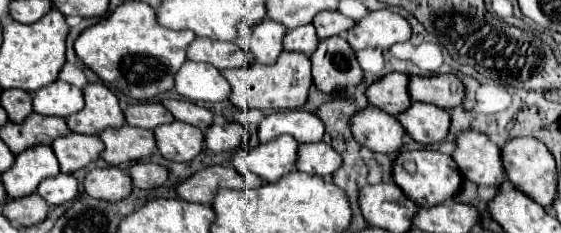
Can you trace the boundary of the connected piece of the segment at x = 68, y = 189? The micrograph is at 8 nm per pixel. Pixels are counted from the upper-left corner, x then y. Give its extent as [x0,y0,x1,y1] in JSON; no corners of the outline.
[38,175,78,207]

